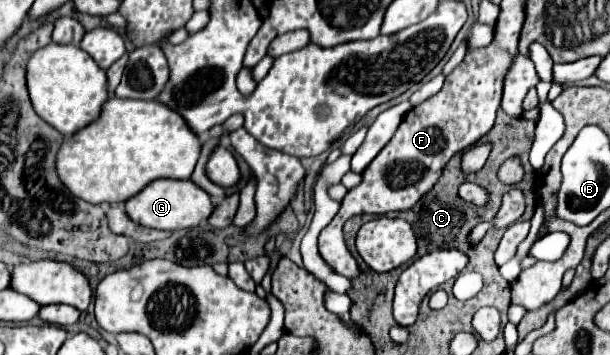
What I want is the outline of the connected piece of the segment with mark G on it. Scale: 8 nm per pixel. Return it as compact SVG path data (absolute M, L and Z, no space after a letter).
M159 178L147 184L139 194L135 194L125 202L125 208L127 216L133 222L171 232L177 228L193 228L203 220L207 220L215 210L211 196L203 188L199 188L193 180L169 180L169 178Z

